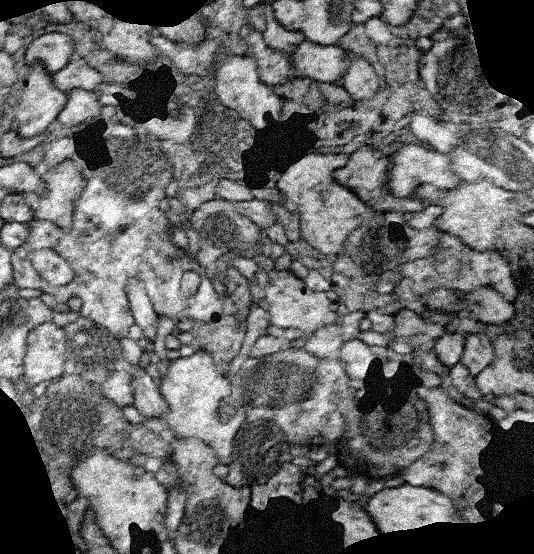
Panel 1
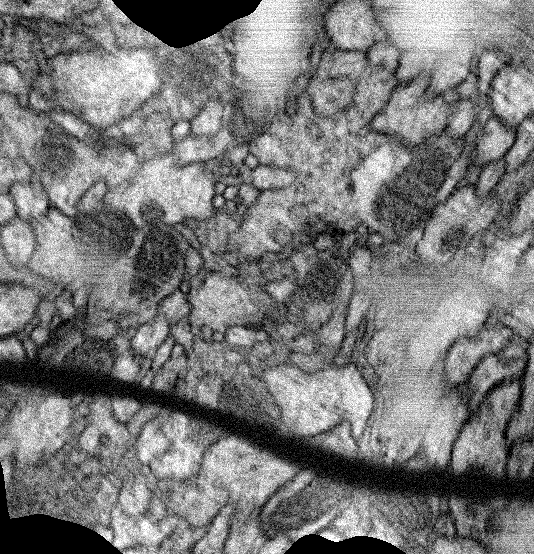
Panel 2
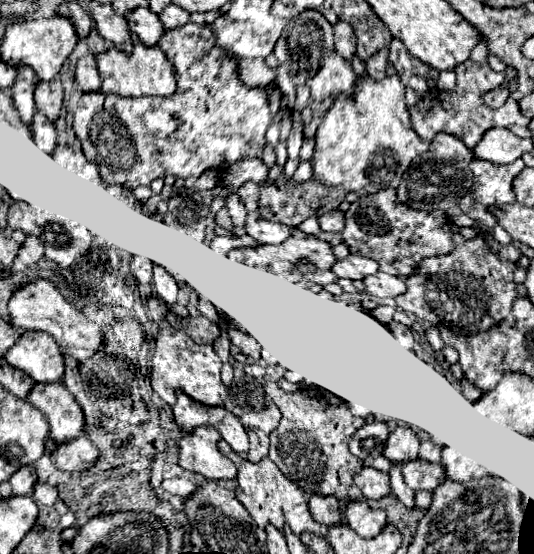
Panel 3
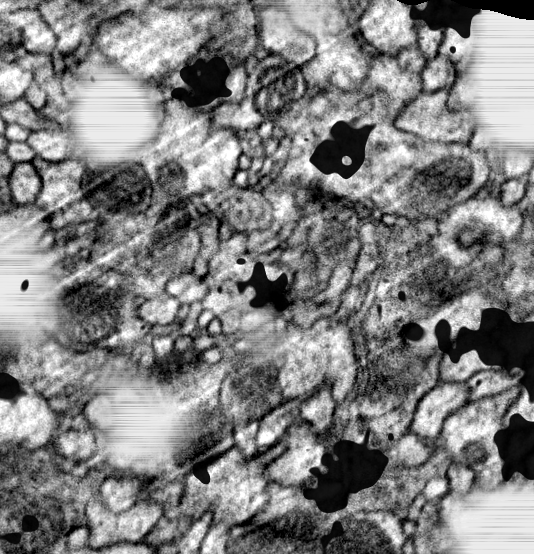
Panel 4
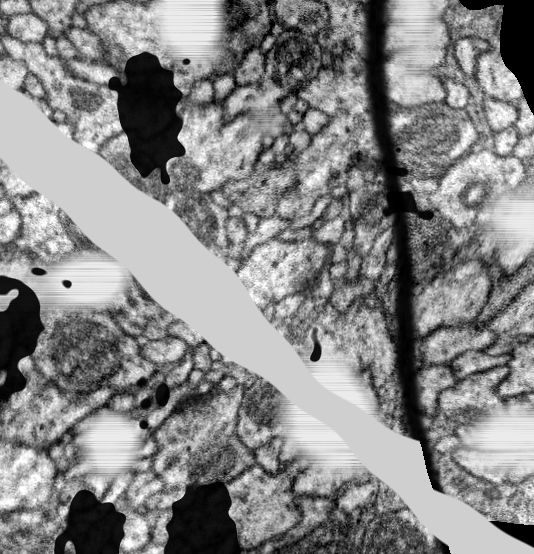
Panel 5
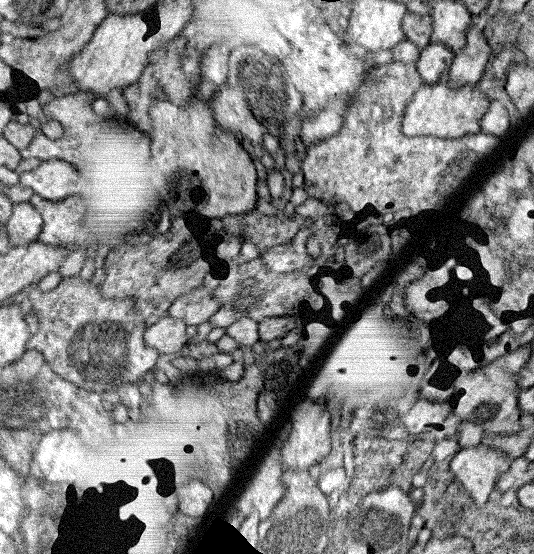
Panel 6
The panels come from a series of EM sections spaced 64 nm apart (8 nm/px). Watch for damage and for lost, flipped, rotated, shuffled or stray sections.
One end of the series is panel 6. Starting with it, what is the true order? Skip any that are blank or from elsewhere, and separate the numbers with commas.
6, 3, 4, 5, 2, 1

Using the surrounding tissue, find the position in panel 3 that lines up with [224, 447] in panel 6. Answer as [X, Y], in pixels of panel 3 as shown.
[323, 440]

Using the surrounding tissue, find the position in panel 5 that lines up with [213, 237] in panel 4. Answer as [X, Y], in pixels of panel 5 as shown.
[238, 228]

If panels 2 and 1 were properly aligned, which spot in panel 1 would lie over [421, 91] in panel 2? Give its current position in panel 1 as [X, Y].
[35, 195]

